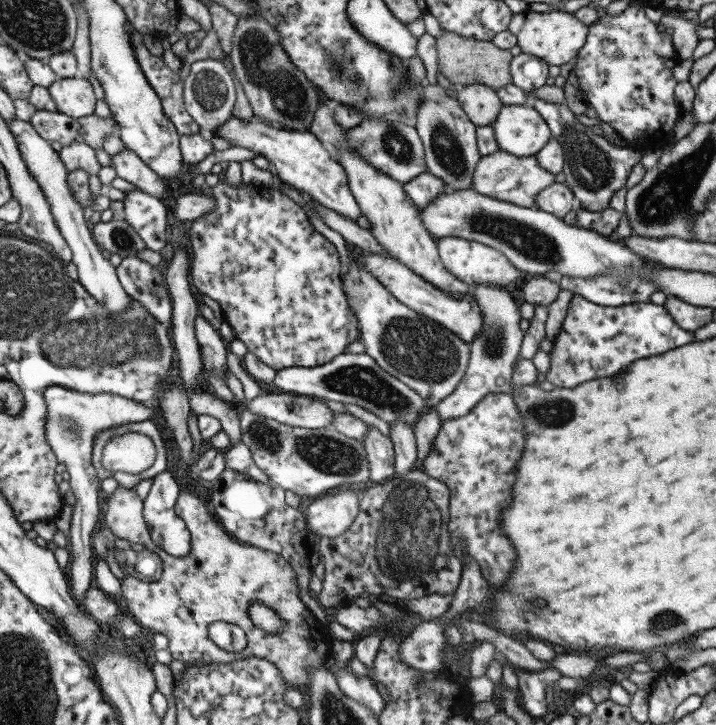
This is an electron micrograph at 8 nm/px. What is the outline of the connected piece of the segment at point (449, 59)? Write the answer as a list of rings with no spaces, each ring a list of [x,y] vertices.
[[[446,31],[436,39],[436,50],[438,50],[441,73],[458,87],[478,83],[496,91],[498,88],[512,83],[509,66],[513,56],[509,50],[501,50],[491,41],[466,39],[464,36]]]

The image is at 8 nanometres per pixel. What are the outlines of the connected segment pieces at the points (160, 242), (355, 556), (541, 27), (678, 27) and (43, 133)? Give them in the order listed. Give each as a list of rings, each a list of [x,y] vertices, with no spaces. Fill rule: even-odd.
[[[135,189],[125,194],[123,205],[125,221],[140,235],[145,248],[162,250],[166,246],[168,208],[161,198]]]
[[[419,467],[404,476],[394,475],[382,484],[367,486],[360,493],[359,513],[347,532],[340,537],[319,537],[318,549],[325,564],[320,604],[326,608],[346,605],[354,597],[366,592],[369,595],[388,595],[399,601],[415,600],[438,594],[453,596],[461,579],[463,562],[454,554],[448,536],[450,523],[450,492],[445,482],[430,478]]]
[[[529,8],[513,16],[508,30],[517,36],[517,46],[520,47],[522,53],[536,56],[546,61],[549,66],[560,66],[576,60],[589,33],[589,27],[575,18],[573,14],[562,11],[539,14]]]
[[[663,15],[659,26],[672,28],[673,46],[680,60],[693,59],[693,52],[700,40],[696,35],[696,24],[692,20]]]
[[[37,110],[29,122],[38,135],[50,142],[60,142],[66,146],[80,141],[93,149],[102,148],[104,138],[117,134],[118,129],[114,119],[103,120],[95,113],[83,118],[71,118],[58,111]]]

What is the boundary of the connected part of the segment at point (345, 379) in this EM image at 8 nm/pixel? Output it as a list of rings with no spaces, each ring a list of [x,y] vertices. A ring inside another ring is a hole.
[[[345,351],[335,356],[329,363],[312,368],[282,368],[277,371],[273,383],[284,393],[357,404],[389,424],[396,424],[398,421],[414,424],[429,408],[415,390],[378,366],[378,363],[365,352],[352,354]]]

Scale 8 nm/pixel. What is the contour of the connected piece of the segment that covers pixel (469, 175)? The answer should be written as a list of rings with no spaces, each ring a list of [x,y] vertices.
[[[427,82],[424,83],[424,86],[423,95],[425,98],[419,102],[413,124],[423,142],[427,172],[445,182],[445,186],[449,191],[472,189],[473,174],[476,165],[482,157],[477,147],[477,127],[472,124],[466,113],[462,111],[459,102],[446,95],[444,88],[440,85],[432,85]]]

